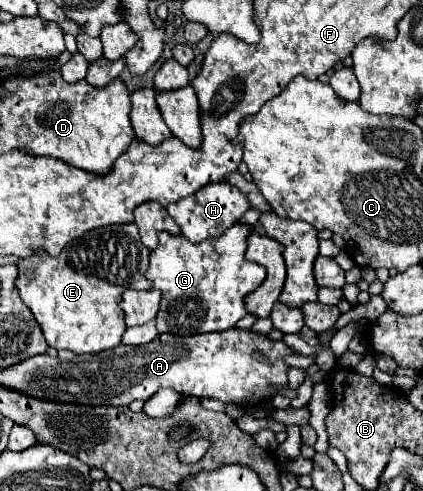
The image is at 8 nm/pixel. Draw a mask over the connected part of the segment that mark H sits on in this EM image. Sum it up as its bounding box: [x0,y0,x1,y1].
[167,182,249,244]

